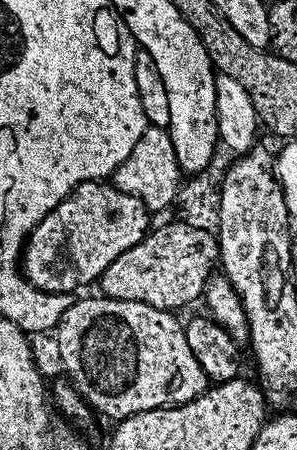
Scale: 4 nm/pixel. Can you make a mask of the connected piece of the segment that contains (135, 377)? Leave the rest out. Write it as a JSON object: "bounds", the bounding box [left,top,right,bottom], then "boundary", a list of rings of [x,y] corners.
{"bounds":[56,295,208,422],"boundary":[[[95,295],[75,300],[64,311],[56,326],[58,333],[58,357],[66,368],[65,376],[78,388],[78,394],[95,414],[114,417],[115,422],[153,409],[168,409],[171,405],[183,405],[205,393],[208,382],[204,369],[196,363],[192,347],[188,347],[183,322],[177,321],[168,309],[157,309],[139,301],[121,301]]]}

